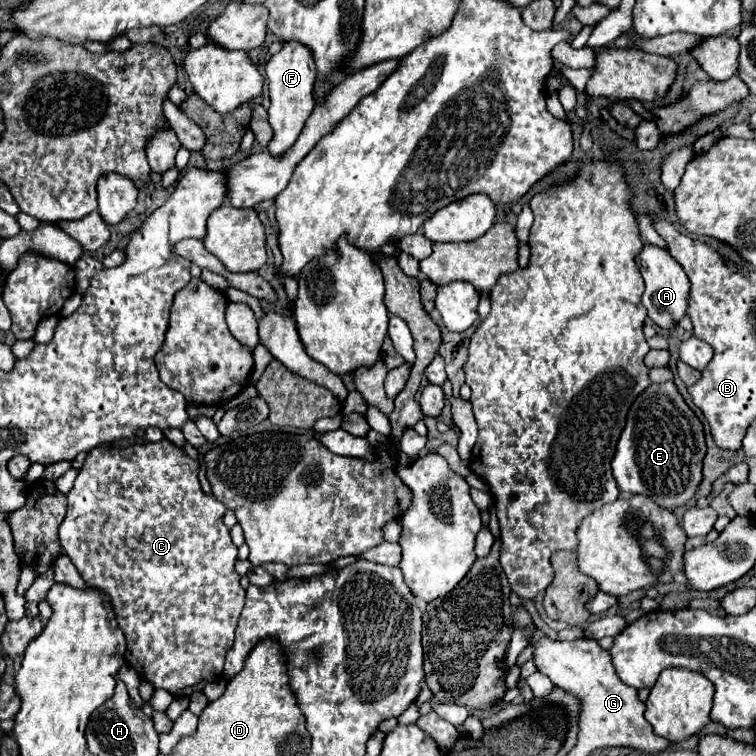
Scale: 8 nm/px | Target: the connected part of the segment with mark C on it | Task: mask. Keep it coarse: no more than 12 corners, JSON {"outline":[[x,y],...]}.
{"outline":[[168,439],[96,447],[60,545],[126,663],[188,697],[244,607],[226,507]]}

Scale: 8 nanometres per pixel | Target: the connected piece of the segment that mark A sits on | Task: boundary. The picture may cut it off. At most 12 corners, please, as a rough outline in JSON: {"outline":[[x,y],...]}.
{"outline":[[656,245],[638,255],[648,317],[670,331],[686,315],[690,281]]}

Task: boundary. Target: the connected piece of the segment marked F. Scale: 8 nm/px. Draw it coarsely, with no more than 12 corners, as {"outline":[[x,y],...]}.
{"outline":[[302,43],[266,63],[268,115],[282,155],[314,109],[316,63]]}

